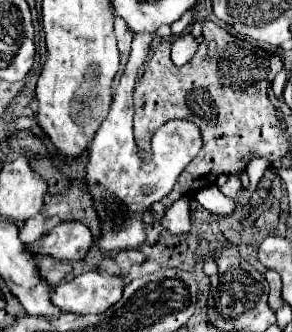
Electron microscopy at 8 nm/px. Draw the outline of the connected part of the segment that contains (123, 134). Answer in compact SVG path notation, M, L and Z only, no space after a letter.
M137 33L131 47L131 57L113 97L111 111L107 119L95 133L95 139L89 147L89 165L87 165L87 183L95 199L95 209L101 217L103 239L99 241L101 251L109 257L113 251L135 249L145 241L145 227L141 215L159 199L163 199L177 177L187 167L187 163L199 153L201 135L199 127L189 121L169 121L165 123L151 139L151 157L139 159L137 145L133 139L133 87L139 73L139 67L145 63L153 33Z

